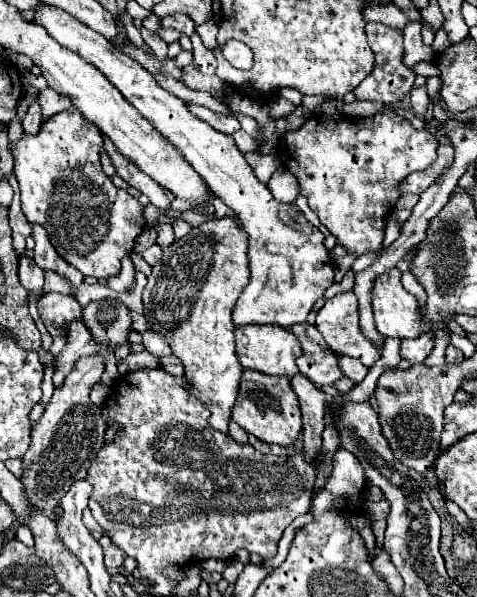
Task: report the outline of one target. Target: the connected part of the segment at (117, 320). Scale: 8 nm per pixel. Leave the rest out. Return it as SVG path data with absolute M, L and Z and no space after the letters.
M91 301L83 307L83 323L95 335L97 343L105 343L111 353L129 339L131 309L121 301Z

